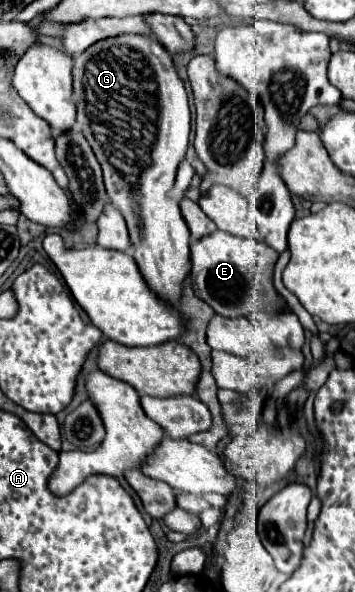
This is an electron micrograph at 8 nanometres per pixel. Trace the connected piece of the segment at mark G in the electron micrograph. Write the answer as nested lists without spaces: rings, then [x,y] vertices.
[[[127,33],[101,39],[73,59],[73,95],[77,107],[77,125],[103,167],[105,189],[111,203],[115,203],[117,211],[127,221],[133,243],[131,255],[135,257],[149,287],[159,297],[177,303],[181,283],[189,275],[189,229],[181,215],[179,201],[171,195],[171,191],[175,185],[177,167],[187,153],[191,113],[189,95],[183,79],[177,73],[173,57],[155,37]]]

